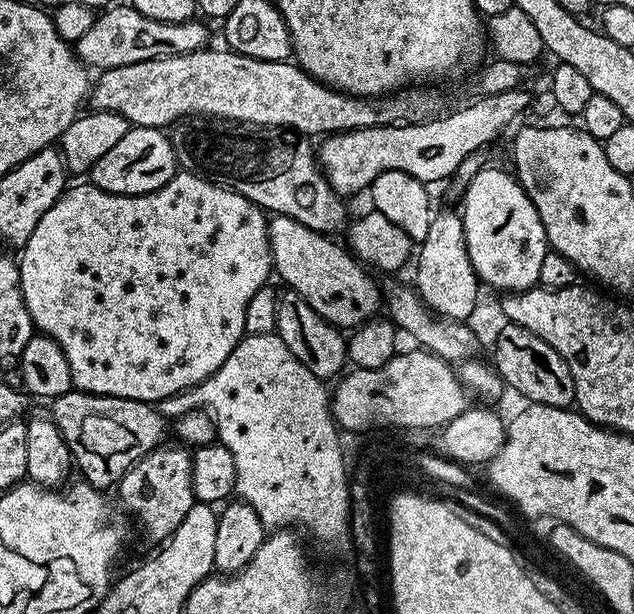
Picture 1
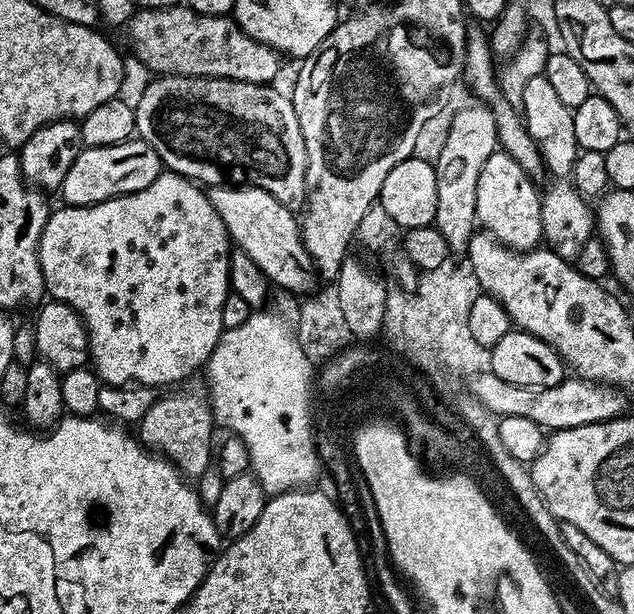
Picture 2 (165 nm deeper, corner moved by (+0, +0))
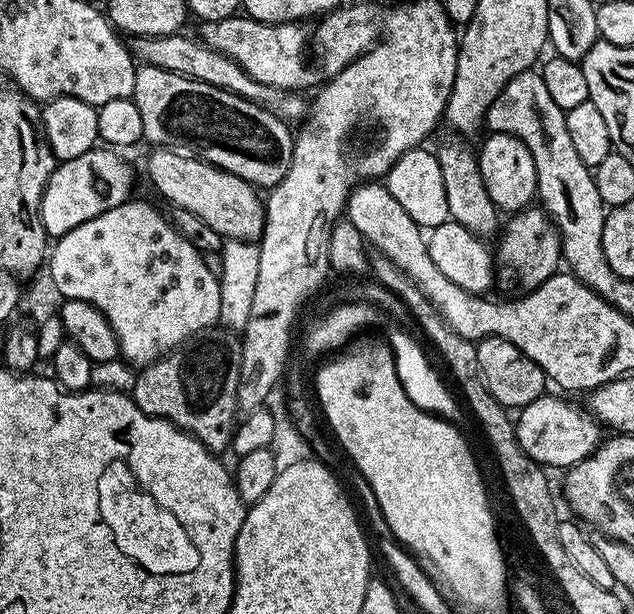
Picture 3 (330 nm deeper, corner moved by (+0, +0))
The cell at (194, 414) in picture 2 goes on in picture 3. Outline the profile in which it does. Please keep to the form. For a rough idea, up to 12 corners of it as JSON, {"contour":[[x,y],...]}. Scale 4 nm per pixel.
{"contour":[[205,328],[136,373],[131,398],[229,451],[242,340]]}

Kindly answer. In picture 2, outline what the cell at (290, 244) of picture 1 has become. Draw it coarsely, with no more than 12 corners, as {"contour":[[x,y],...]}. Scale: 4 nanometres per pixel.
{"contour":[[261,188],[206,193],[229,241],[269,282],[311,293],[318,273],[289,205]]}

